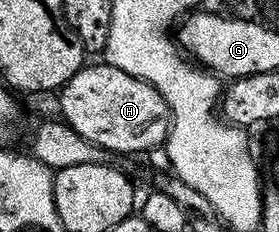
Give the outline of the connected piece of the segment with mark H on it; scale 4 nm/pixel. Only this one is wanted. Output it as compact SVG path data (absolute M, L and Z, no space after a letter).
M108 62L86 63L60 89L60 119L87 142L114 154L141 152L161 148L169 134L169 107L155 86L127 74Z

